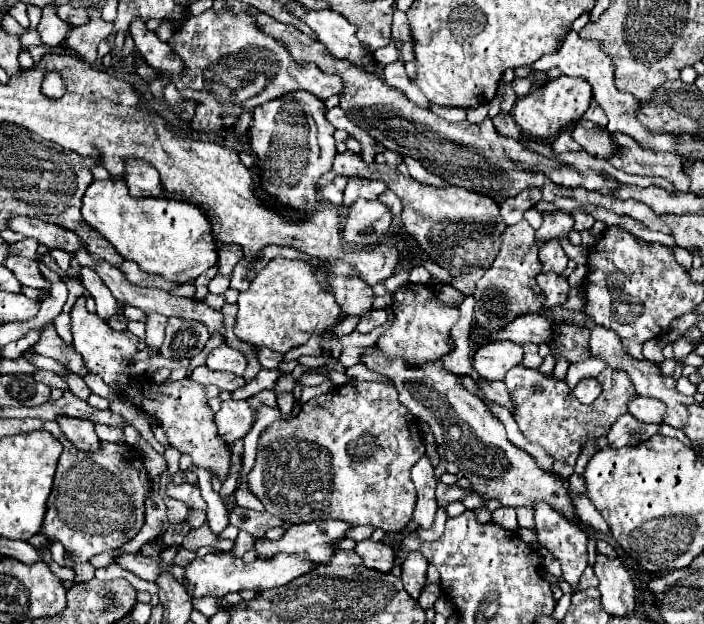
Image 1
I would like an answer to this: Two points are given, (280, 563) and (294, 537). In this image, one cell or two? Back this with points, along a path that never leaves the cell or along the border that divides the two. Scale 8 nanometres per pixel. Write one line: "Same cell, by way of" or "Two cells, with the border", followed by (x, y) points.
Two cells, with the border (258, 557), (265, 559), (270, 558), (271, 556), (274, 556), (278, 553), (308, 553), (308, 555), (314, 561), (318, 561), (320, 563)

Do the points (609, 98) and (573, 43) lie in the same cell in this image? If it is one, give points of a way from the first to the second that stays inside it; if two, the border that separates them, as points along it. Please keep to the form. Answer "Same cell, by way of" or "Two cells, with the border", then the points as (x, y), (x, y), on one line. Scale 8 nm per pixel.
Same cell, by way of (591, 67)

